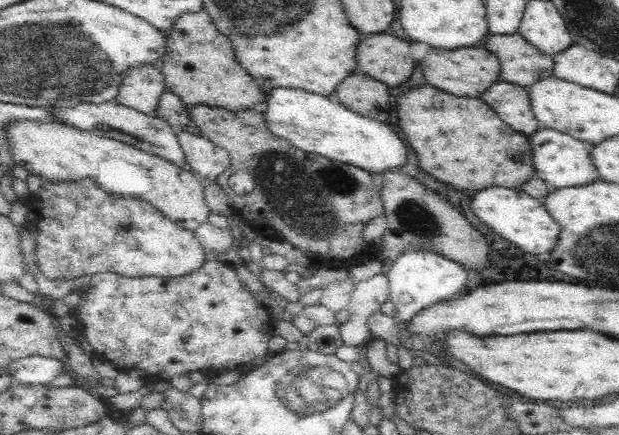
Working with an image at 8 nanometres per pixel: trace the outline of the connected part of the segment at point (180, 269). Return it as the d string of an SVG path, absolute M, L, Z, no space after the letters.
M81 177L81 179L67 179L67 181L43 181L39 191L37 193L31 193L30 197L26 200L29 213L26 215L25 228L37 242L37 246L34 248L34 269L40 270L45 277L49 279L75 279L81 278L84 275L93 276L97 273L115 273L122 277L148 277L159 276L177 278L185 276L188 273L193 272L195 269L199 269L203 262L207 260L207 254L203 249L203 246L199 243L199 240L195 237L194 232L188 229L183 229L175 222L171 221L164 213L161 213L158 209L155 209L148 201L145 201L142 197L128 197L128 196L115 196L113 193L107 193L103 188L96 184L94 179L90 177Z

